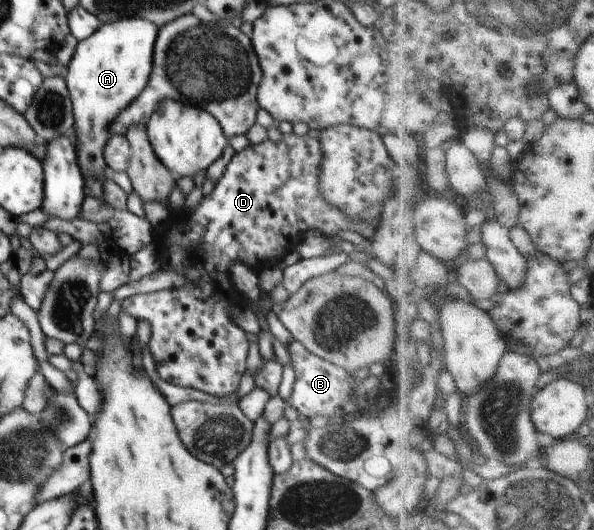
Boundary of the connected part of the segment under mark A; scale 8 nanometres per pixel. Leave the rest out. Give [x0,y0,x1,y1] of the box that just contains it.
[63,17,158,198]

